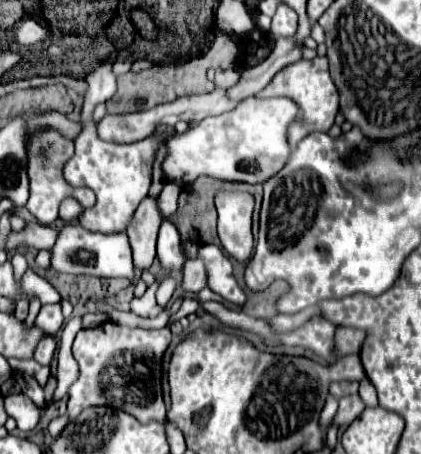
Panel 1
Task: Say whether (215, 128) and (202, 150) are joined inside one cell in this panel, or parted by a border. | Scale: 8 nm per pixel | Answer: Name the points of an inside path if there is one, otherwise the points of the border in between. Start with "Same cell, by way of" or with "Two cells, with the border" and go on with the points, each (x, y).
Same cell, by way of (202, 135)

